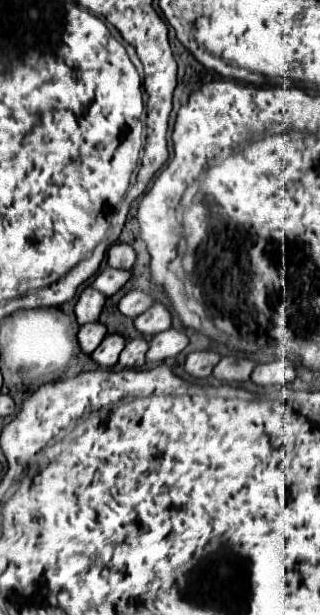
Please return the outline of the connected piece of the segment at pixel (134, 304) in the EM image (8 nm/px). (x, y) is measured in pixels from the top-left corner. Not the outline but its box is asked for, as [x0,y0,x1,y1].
[118,291,154,319]

